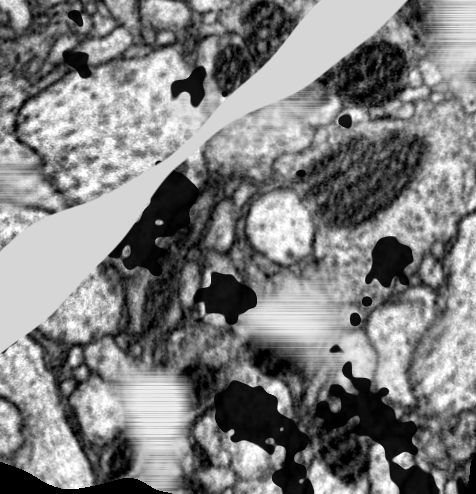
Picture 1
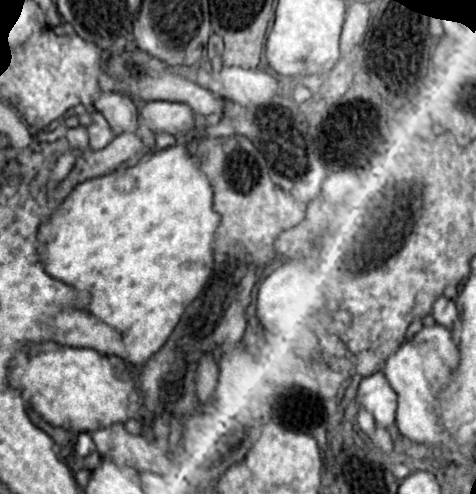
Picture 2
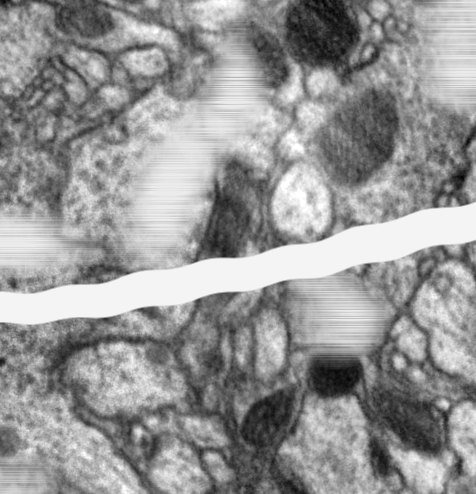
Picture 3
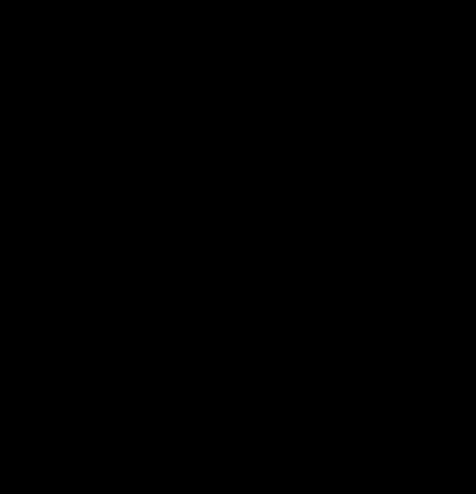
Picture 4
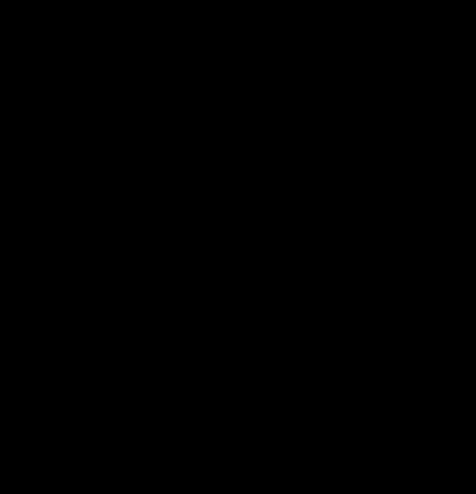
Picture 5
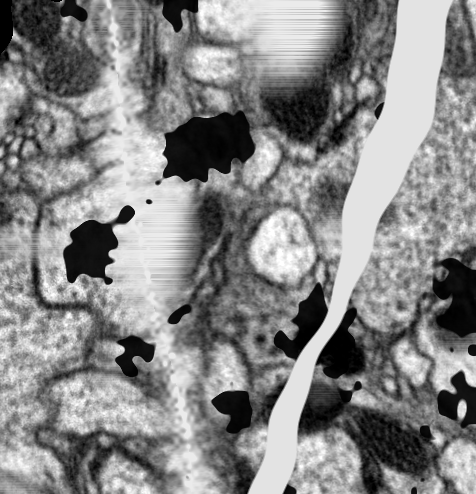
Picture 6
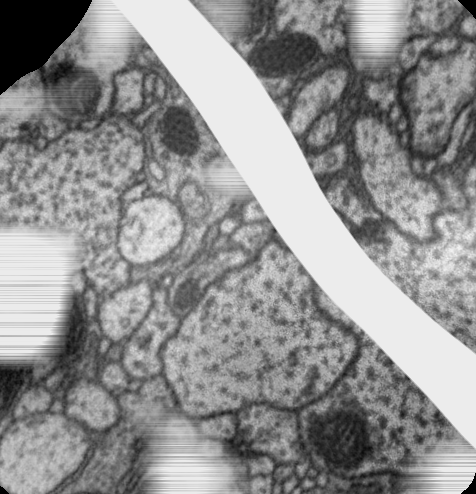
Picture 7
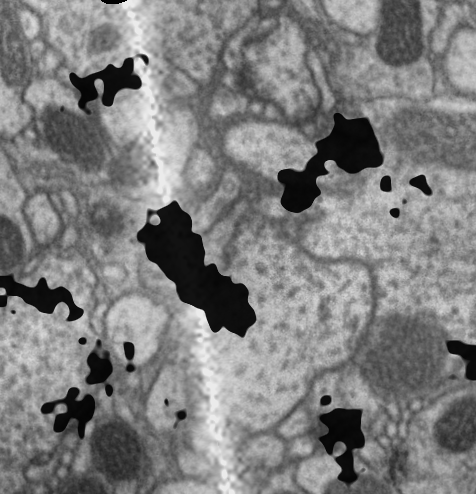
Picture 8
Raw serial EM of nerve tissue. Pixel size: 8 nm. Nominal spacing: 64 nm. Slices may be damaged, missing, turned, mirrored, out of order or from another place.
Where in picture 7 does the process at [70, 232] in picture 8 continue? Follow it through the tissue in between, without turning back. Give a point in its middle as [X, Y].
[140, 119]

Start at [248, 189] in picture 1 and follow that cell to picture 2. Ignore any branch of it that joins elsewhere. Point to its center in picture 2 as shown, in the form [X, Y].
[245, 290]

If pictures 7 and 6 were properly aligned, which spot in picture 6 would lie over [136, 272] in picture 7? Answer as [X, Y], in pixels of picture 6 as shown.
[270, 199]

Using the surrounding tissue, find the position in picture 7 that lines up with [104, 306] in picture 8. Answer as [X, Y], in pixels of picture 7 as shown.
[133, 196]

